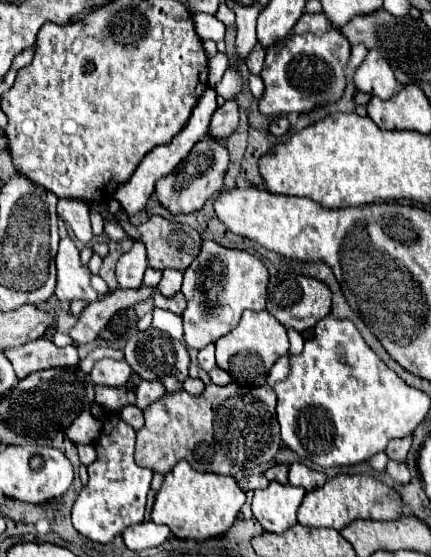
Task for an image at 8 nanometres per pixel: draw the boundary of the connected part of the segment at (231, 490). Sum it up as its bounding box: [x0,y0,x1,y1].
[152,461,246,539]

